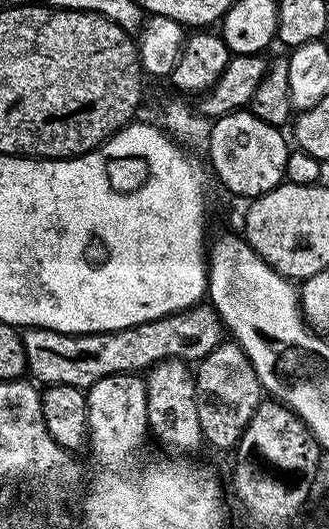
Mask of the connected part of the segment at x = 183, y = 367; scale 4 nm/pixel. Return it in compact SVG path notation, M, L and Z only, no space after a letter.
M166 358L146 371L147 424L150 433L171 456L191 456L204 445L201 420L197 420L197 392L193 370L178 358Z

